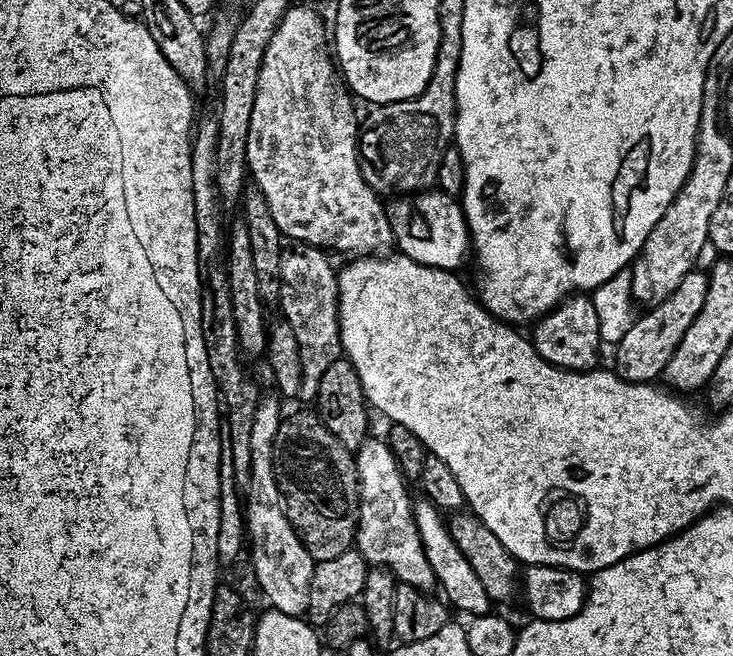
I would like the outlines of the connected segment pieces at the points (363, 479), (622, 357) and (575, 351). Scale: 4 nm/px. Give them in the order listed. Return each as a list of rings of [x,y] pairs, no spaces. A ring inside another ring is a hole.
[[[365,439],[355,449],[356,478],[358,481],[358,519],[354,537],[355,551],[369,565],[386,568],[400,584],[409,584],[428,594],[437,587],[434,570],[426,562],[424,547],[412,517],[413,497],[408,497],[404,476],[396,465],[396,456],[380,440]]]
[[[700,270],[686,273],[677,289],[668,298],[656,307],[649,307],[645,311],[645,316],[635,317],[630,330],[626,332],[626,338],[622,338],[614,348],[614,371],[617,376],[635,384],[646,384],[655,381],[663,373],[666,362],[670,362],[687,328],[694,322],[695,316],[706,302],[708,279],[709,277],[704,272],[700,273]]]
[[[576,294],[557,304],[547,316],[535,321],[532,330],[532,345],[546,362],[556,364],[560,368],[569,368],[572,372],[586,372],[599,365],[596,363],[600,360],[602,341],[598,330],[598,314],[587,295]]]

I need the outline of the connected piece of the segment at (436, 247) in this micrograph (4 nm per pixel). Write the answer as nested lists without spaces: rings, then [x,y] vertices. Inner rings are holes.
[[[425,190],[411,198],[396,198],[391,205],[387,205],[388,221],[394,230],[395,247],[403,255],[408,256],[414,262],[425,264],[431,268],[446,268],[449,270],[460,270],[464,259],[470,256],[470,237],[468,235],[468,224],[464,220],[463,207],[452,196],[437,190]]]

